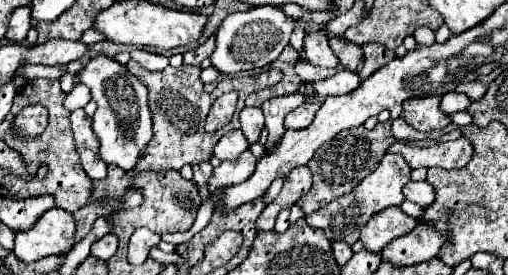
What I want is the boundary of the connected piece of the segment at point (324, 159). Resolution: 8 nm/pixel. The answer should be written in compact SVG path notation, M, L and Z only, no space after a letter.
M388 120L388 122L380 122L374 130L366 130L364 126L360 126L356 130L344 130L344 134L340 134L340 138L332 138L332 142L326 142L314 154L314 158L308 162L308 168L312 170L312 176L314 176L314 184L312 184L310 192L296 202L304 210L306 216L312 214L314 210L320 210L334 198L352 192L368 174L372 174L376 170L386 148L396 142L394 136L390 134L390 124L392 122Z

